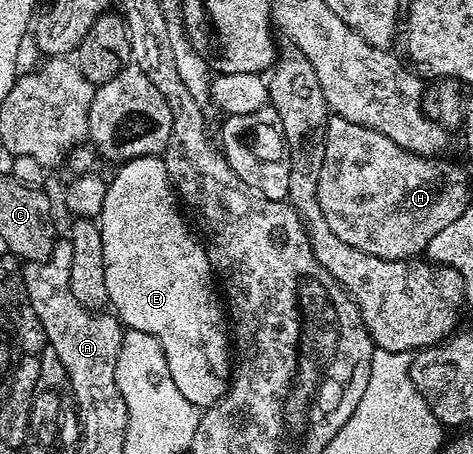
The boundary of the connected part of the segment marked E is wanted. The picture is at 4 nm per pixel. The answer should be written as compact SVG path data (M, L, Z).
M159 156L139 157L133 161L126 161L117 169L120 170L113 177L110 177L110 180L107 182L105 202L102 203L101 213L98 216L100 230L102 231L102 255L106 255L108 305L114 310L115 316L128 329L146 331L146 335L154 335L154 339L158 339L158 343L166 355L166 363L170 367L170 375L174 375L174 384L178 386L178 391L182 391L182 395L186 399L190 399L190 403L194 403L197 407L213 405L223 393L227 393L230 384L230 337L226 332L226 317L222 312L222 301L218 296L217 286L214 284L214 270L212 264L208 261L208 250L201 244L197 234L190 228L189 222L178 204L178 198L172 188L172 181L168 177L164 162Z

